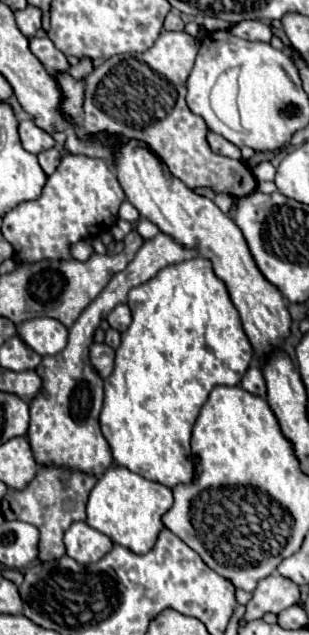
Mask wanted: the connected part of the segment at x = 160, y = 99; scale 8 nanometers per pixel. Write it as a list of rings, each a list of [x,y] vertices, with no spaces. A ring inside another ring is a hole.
[[[161,31],[147,51],[107,59],[85,79],[85,125],[79,135],[67,135],[63,149],[109,161],[111,151],[107,147],[107,137],[119,133],[125,141],[141,139],[147,143],[169,171],[191,189],[211,187],[217,193],[231,193],[235,197],[253,193],[255,179],[251,171],[241,161],[211,151],[205,121],[193,115],[185,103],[185,83],[197,51],[199,41],[185,31]],[[87,133],[93,137],[87,137]]]

